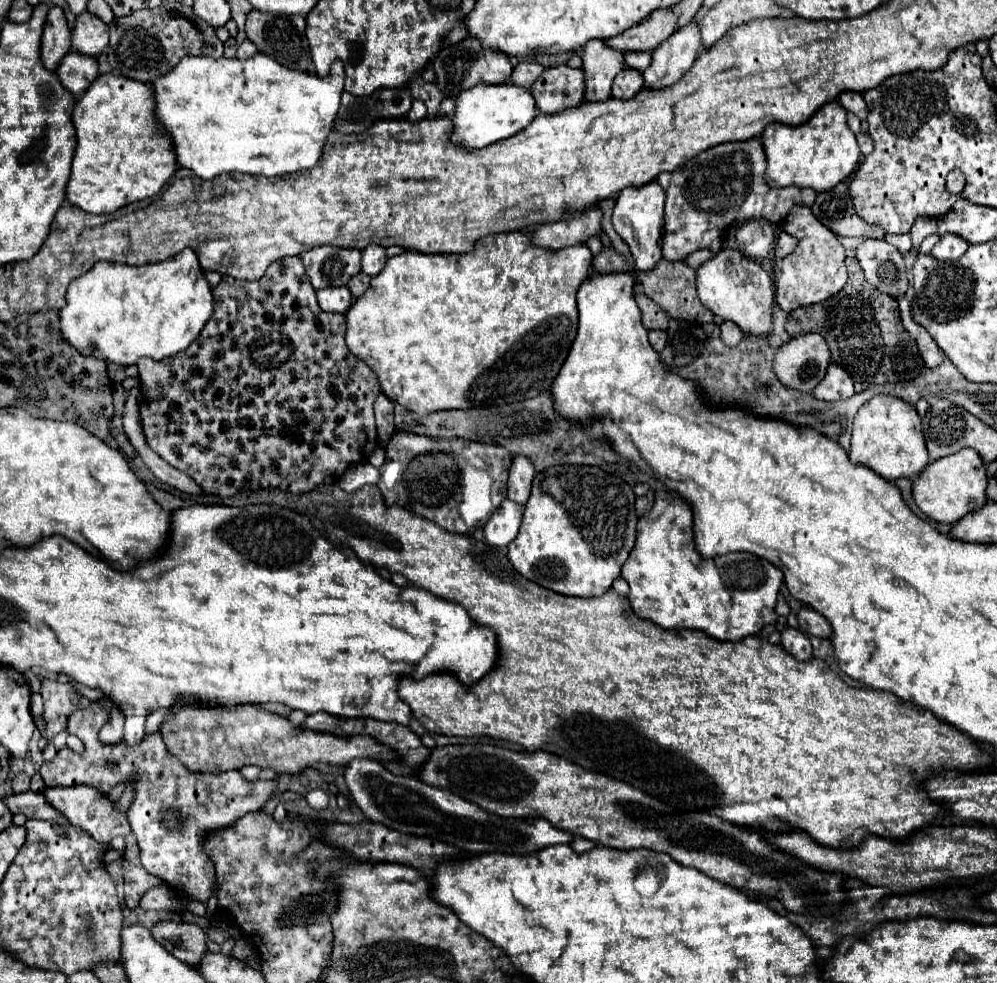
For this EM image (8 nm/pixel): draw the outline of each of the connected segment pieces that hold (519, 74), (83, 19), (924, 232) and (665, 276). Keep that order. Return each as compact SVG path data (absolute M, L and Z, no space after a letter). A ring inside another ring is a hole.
M518 62L514 66L510 82L524 86L524 88L530 88L532 82L536 82L542 76L544 70L546 70L546 66L542 66L538 62Z
M84 12L76 18L76 26L72 30L72 48L88 56L98 56L108 46L108 30L110 26L102 18Z
M918 218L910 230L912 244L918 248L920 242L930 234L936 234L936 218Z
M660 260L656 270L652 270L652 274L644 274L644 272L638 274L638 282L642 284L644 294L652 298L670 316L686 318L686 312L688 312L688 320L692 322L702 322L702 324L712 322L714 314L698 300L694 278L696 278L696 272L690 266L686 266L684 262L670 262L670 260Z

